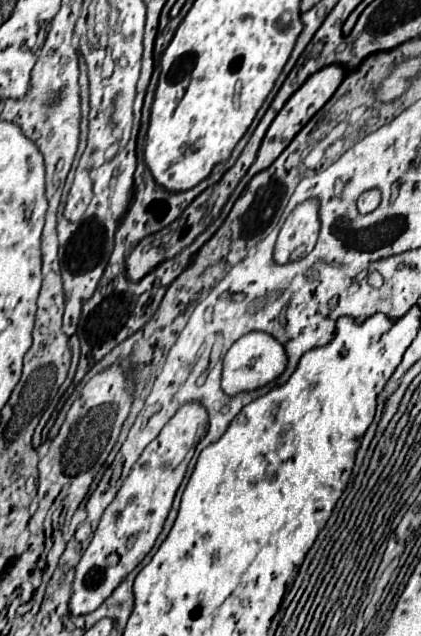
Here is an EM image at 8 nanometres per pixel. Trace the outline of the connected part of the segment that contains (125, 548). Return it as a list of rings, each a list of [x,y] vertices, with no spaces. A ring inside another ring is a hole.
[[[187,403],[173,415],[173,419],[163,427],[157,439],[151,441],[141,453],[139,461],[133,465],[131,473],[123,481],[117,497],[105,509],[91,545],[87,547],[77,565],[73,595],[69,601],[69,613],[73,617],[95,611],[151,551],[157,535],[163,529],[175,491],[183,481],[187,463],[191,461],[201,437],[205,437],[205,429],[205,409],[201,409],[201,405],[197,403]],[[133,535],[137,535],[137,539],[131,543]]]

